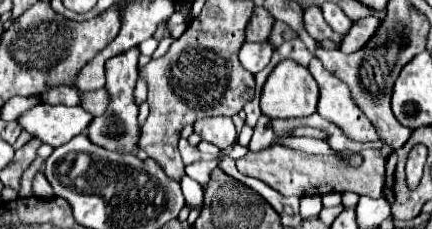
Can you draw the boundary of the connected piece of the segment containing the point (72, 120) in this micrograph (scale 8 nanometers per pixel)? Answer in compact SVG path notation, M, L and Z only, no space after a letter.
M44 102L18 118L24 130L52 148L58 148L70 142L70 138L86 132L86 126L90 126L92 120L94 116L82 106L48 106Z

